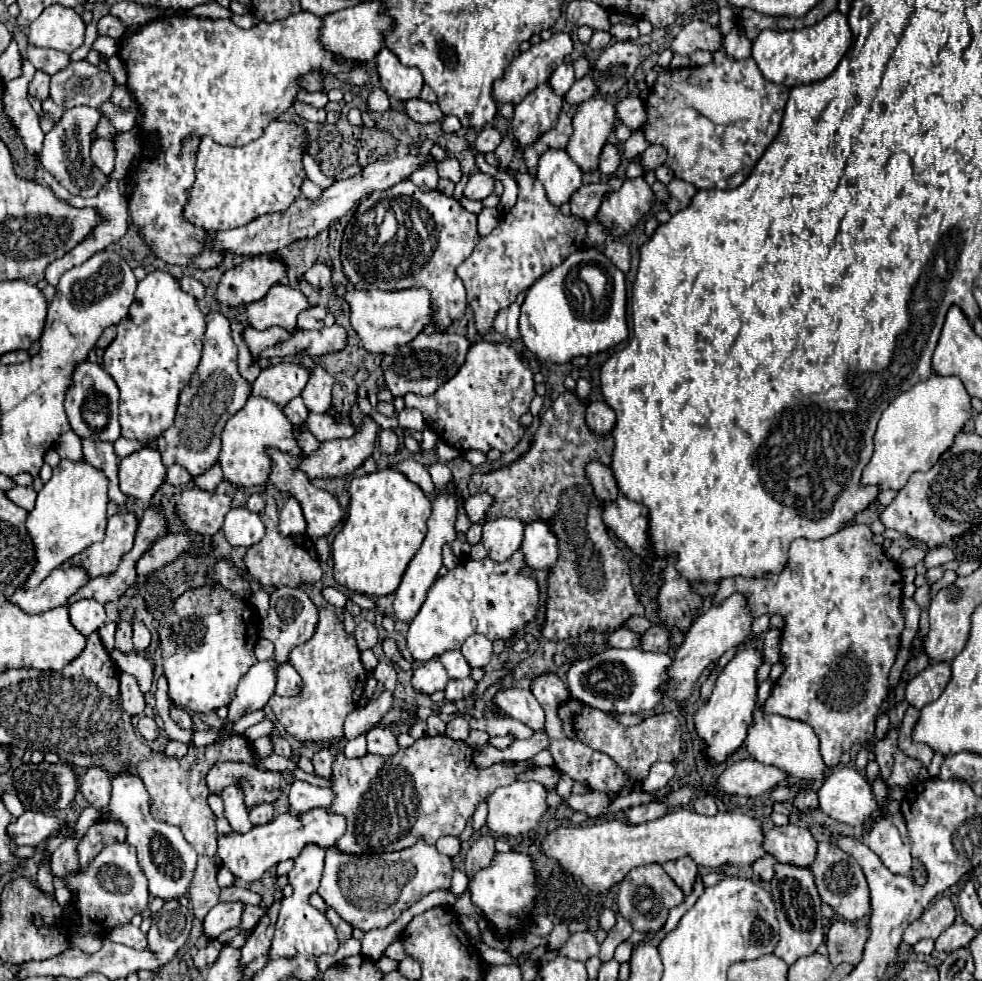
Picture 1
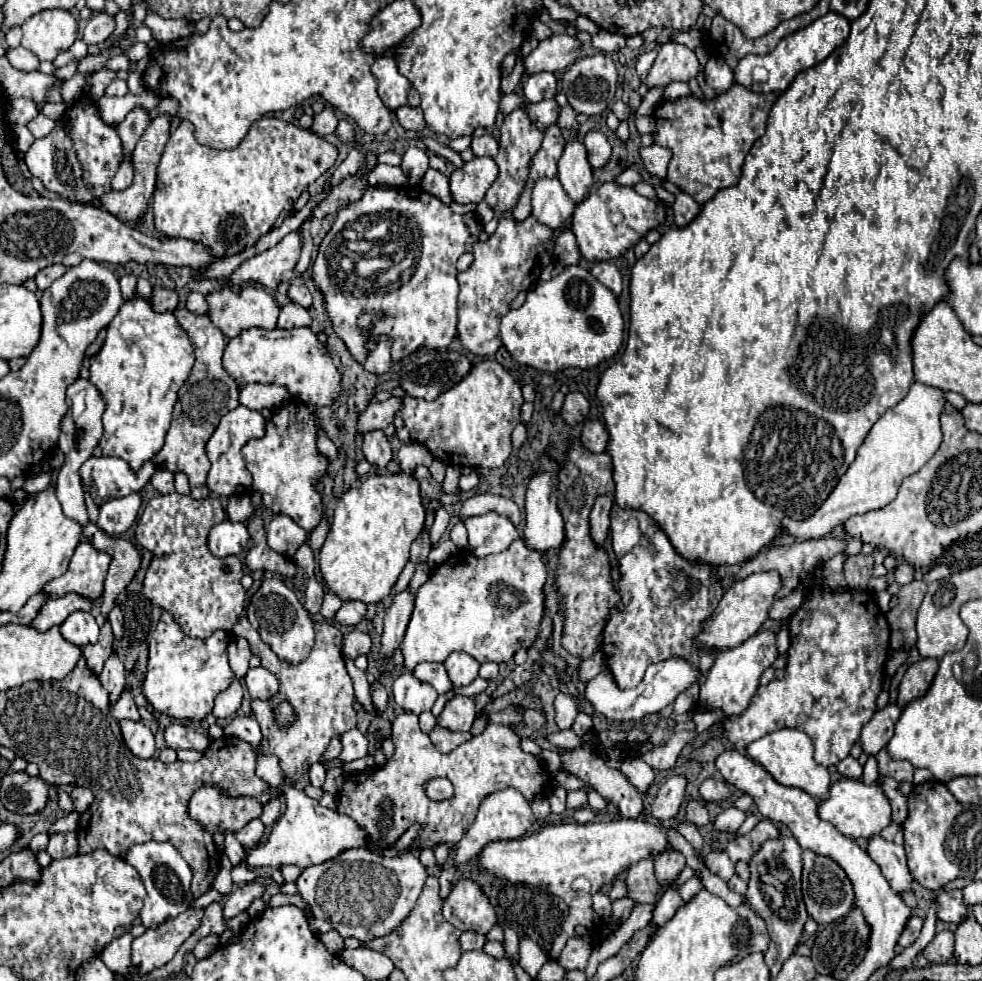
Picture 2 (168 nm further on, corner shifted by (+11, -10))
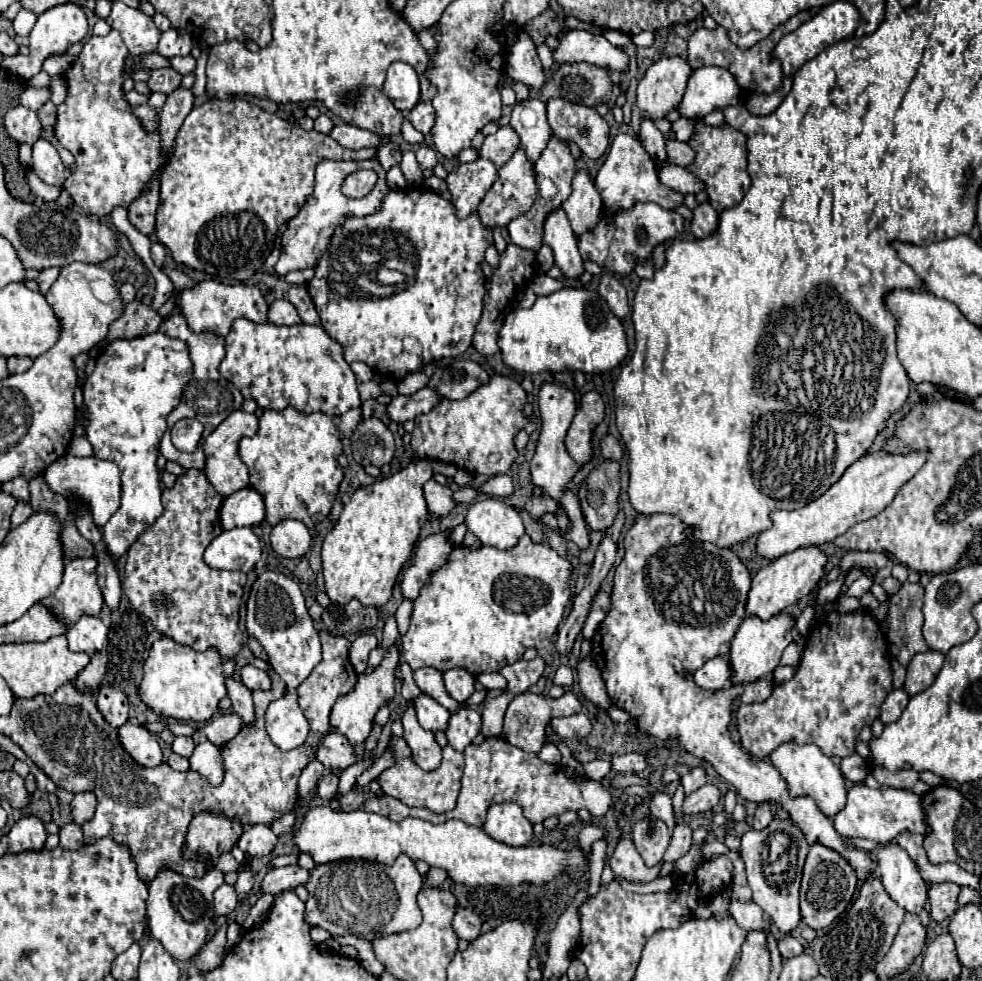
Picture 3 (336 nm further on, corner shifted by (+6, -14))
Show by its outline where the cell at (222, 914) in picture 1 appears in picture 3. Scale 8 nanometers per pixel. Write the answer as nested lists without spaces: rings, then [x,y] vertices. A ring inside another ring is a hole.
[[[287,865],[287,867],[281,867],[281,869],[271,869],[261,885],[259,885],[259,893],[265,895],[265,893],[271,893],[271,895],[279,895],[287,889],[295,889],[297,885],[305,885],[309,879],[309,871],[297,867],[297,865]]]

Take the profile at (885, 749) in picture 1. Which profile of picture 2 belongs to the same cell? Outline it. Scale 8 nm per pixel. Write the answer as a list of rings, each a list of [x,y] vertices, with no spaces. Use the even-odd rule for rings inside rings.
[[[888,703],[886,707],[882,707],[874,713],[874,717],[862,729],[862,735],[860,735],[864,753],[876,755],[882,747],[886,747],[886,743],[894,735],[894,725],[896,725],[900,713],[902,713],[902,707],[898,703]]]

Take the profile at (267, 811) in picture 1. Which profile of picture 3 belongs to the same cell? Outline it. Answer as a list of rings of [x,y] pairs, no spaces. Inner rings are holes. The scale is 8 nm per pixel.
[[[247,825],[237,847],[249,857],[265,857],[273,851],[277,843],[277,835],[269,825]]]

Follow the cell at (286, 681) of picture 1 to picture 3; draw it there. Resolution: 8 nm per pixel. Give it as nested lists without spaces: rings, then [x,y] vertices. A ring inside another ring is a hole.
[[[245,665],[239,675],[241,675],[241,683],[243,683],[249,691],[257,691],[257,689],[269,691],[269,689],[271,689],[271,679],[269,679],[267,671],[259,671],[259,669],[255,669],[253,665]]]

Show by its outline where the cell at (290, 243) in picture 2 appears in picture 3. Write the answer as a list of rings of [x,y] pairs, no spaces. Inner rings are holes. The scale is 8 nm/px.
[[[367,159],[367,161],[323,161],[323,163],[319,163],[317,173],[315,173],[313,195],[307,199],[307,203],[301,207],[301,211],[287,223],[287,229],[283,233],[283,251],[281,251],[281,259],[275,265],[275,275],[285,277],[289,271],[313,267],[321,259],[323,251],[327,249],[329,237],[335,233],[335,229],[341,227],[345,223],[345,219],[351,217],[351,215],[365,217],[365,215],[377,211],[379,203],[381,203],[383,195],[387,195],[387,191],[389,191],[389,187],[387,187],[387,181],[385,181],[385,169],[375,159]],[[359,169],[371,169],[379,175],[379,179],[377,179],[377,185],[373,187],[373,191],[367,197],[349,199],[341,193],[341,185],[343,185],[347,175],[351,175],[353,171],[359,171]]]

